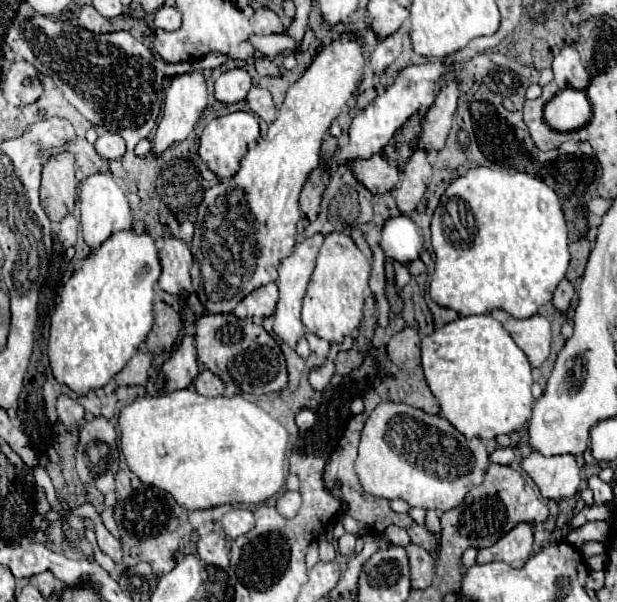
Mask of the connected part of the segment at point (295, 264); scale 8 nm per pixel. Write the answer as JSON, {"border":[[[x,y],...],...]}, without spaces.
{"border":[[[316,234],[312,238],[306,238],[302,242],[296,244],[294,252],[282,260],[282,264],[278,266],[278,290],[280,290],[280,298],[278,298],[278,304],[276,304],[276,314],[274,314],[274,334],[278,338],[282,338],[282,342],[286,342],[290,348],[296,348],[298,340],[306,336],[304,332],[304,324],[300,320],[300,308],[302,308],[302,298],[306,294],[306,284],[312,276],[312,270],[314,270],[314,264],[316,264],[316,256],[318,256],[318,250],[322,246],[322,240],[324,236],[322,234]]]}

